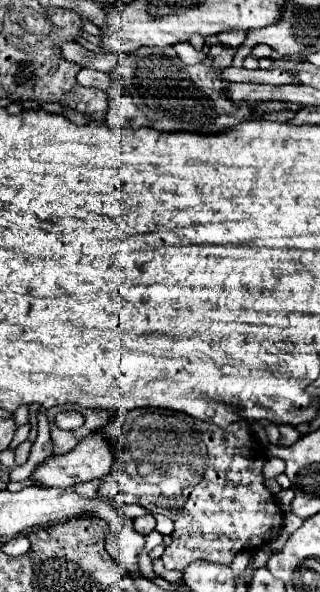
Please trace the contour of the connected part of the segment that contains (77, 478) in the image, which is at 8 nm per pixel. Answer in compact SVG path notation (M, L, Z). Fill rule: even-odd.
M89 434L87 438L83 438L69 454L63 456L49 456L45 462L41 462L37 466L37 470L33 472L33 478L45 486L59 486L59 488L69 488L73 484L79 482L89 482L89 480L97 480L97 478L105 478L113 464L117 462L117 452L113 450L113 446L99 434Z

